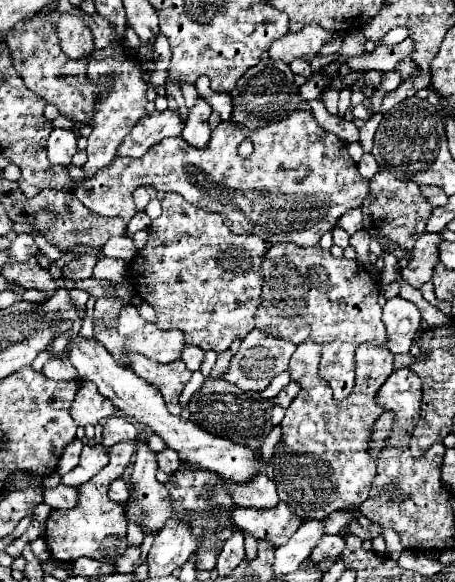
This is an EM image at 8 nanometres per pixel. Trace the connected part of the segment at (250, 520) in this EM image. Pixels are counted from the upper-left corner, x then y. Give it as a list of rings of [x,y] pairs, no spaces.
[[[283,501],[275,509],[235,507],[235,509],[223,509],[221,513],[227,515],[227,519],[235,527],[247,531],[257,539],[271,541],[273,545],[285,545],[301,525],[301,519],[293,515]]]

